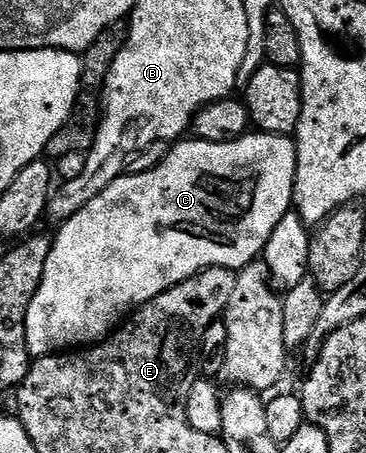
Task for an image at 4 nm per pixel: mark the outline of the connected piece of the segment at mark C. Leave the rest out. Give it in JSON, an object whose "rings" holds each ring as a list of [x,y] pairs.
{"rings":[[[246,132],[229,142],[181,140],[155,167],[116,178],[87,208],[60,223],[37,294],[27,308],[30,359],[73,352],[104,342],[138,306],[212,266],[239,271],[264,255],[275,224],[291,212],[297,144],[283,134]]]}

